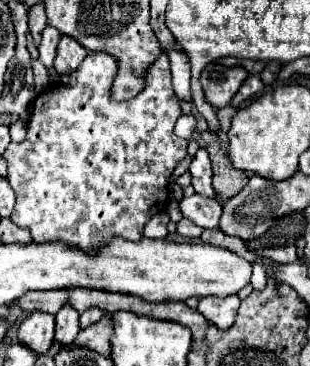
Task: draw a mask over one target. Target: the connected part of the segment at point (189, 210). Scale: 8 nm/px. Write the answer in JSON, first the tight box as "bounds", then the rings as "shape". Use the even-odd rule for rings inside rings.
{"bounds":[180,193,222,229],"shape":[[[194,193],[192,197],[184,197],[180,201],[180,211],[186,219],[194,221],[198,227],[212,229],[212,227],[220,225],[222,203],[216,199],[204,199]]]}

